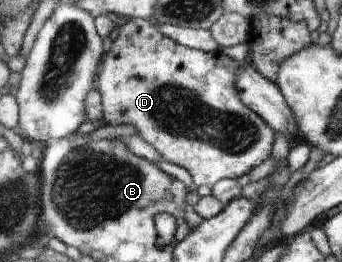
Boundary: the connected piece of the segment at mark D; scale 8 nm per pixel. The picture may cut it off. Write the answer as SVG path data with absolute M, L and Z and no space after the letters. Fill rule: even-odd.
M132 19L125 24L117 25L118 38L114 42L109 42L108 50L105 55L105 62L102 64L102 71L98 76L96 86L101 97L103 107L103 118L105 124L119 125L131 124L136 128L138 136L148 142L161 156L164 161L174 163L185 168L192 175L193 184L201 186L208 184L212 186L223 179L238 179L245 174L253 171L260 164L265 163L273 153L273 145L276 143L276 134L265 124L257 113L254 113L240 98L240 93L236 88L237 73L234 68L230 68L231 58L224 56L220 50L215 52L203 52L197 49L187 48L185 45L177 44L176 41L166 37L153 21L143 19Z

